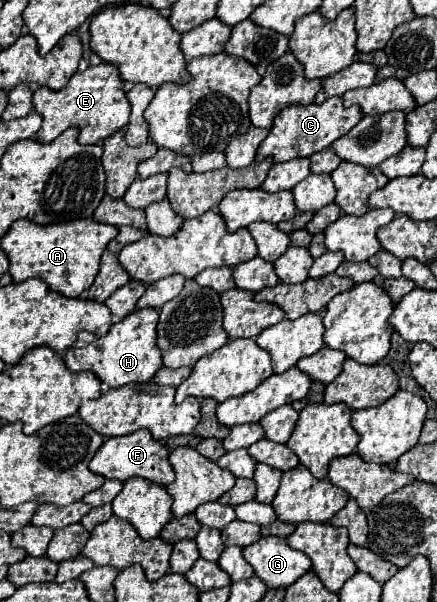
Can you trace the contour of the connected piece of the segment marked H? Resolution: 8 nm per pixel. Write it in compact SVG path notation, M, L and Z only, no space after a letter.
M146 307L114 323L104 337L80 331L74 345L66 351L66 367L70 371L92 371L102 383L110 387L122 387L126 383L148 383L162 367L162 355L156 345L156 323L158 311Z

